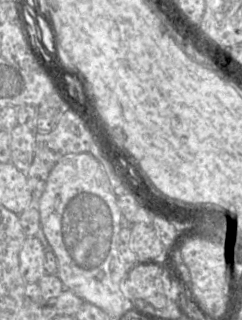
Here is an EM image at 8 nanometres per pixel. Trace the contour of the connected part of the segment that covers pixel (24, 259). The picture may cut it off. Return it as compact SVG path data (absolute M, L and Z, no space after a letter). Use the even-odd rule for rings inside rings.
M27 237L19 253L20 272L26 283L37 283L46 274L45 250L37 237Z

